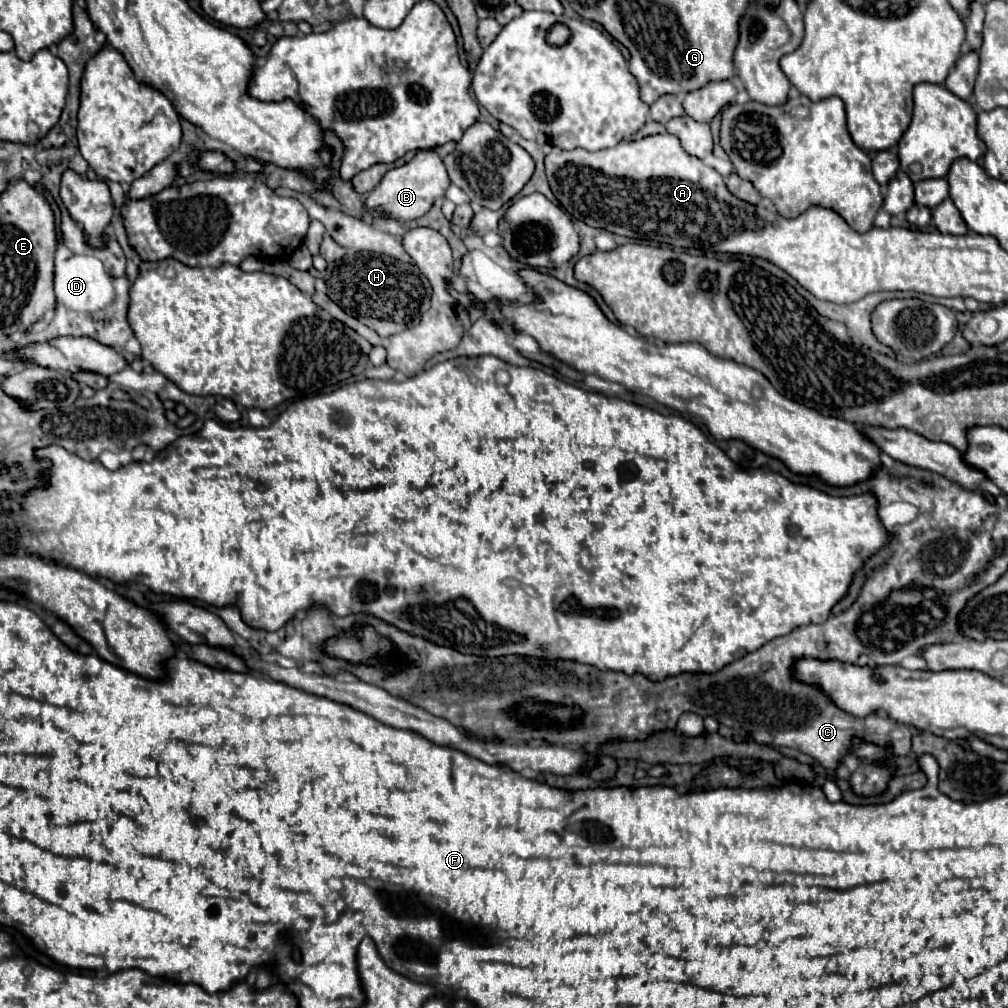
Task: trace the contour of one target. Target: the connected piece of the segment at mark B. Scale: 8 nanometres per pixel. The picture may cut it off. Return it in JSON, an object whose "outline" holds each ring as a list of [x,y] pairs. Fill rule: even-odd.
{"outline":[[[420,150],[410,162],[392,168],[386,178],[382,178],[382,182],[368,194],[366,206],[374,216],[394,216],[396,220],[406,222],[424,216],[432,208],[432,204],[444,196],[448,186],[450,178],[442,158],[432,150]]]}

